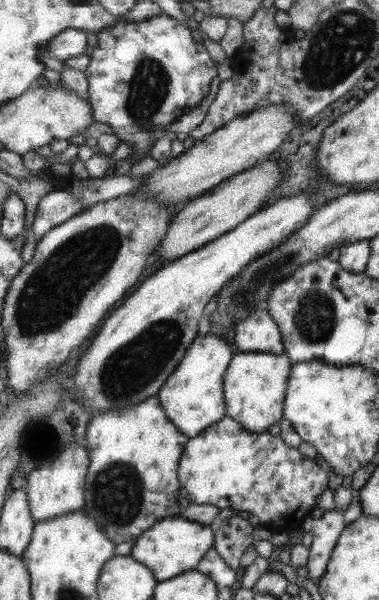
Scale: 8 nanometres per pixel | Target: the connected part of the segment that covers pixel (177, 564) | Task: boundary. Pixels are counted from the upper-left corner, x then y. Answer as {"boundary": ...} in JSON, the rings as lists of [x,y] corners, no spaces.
{"boundary":[[[182,517],[164,518],[133,540],[129,557],[142,562],[152,570],[156,581],[176,577],[194,570],[208,550],[214,547],[214,526],[193,522]]]}

